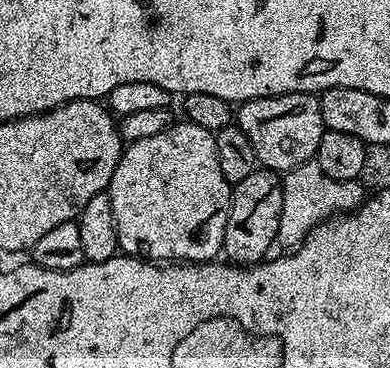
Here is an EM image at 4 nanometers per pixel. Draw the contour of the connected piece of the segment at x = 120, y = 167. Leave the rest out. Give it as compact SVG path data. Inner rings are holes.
M181 119L179 123L171 123L159 135L150 135L148 139L128 142L121 150L121 158L115 167L115 175L111 175L111 183L107 190L111 199L111 211L115 215L115 231L117 232L117 247L122 254L139 257L150 263L209 263L214 260L216 253L220 254L225 247L225 228L229 204L233 198L233 190L229 181L223 175L223 167L219 167L217 154L217 139L214 133L199 127L195 123Z

